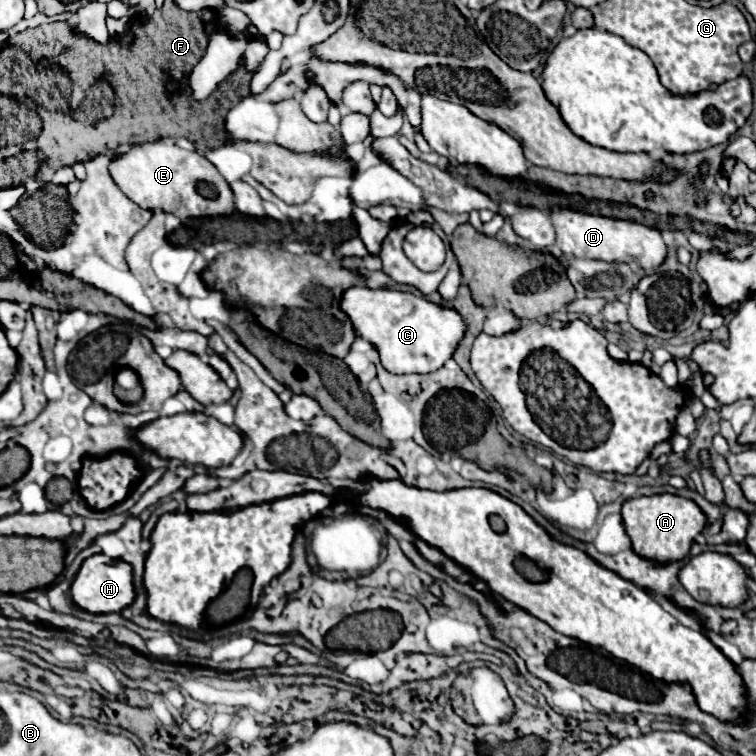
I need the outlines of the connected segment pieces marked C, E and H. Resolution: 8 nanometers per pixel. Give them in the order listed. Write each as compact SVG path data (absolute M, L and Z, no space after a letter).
M354 286L346 290L346 296L342 296L342 310L350 316L350 320L354 320L354 328L360 338L372 342L378 348L384 368L392 374L428 374L440 370L446 360L454 356L468 330L468 324L458 310L444 304L434 304L424 296L414 296L410 292L398 290L372 290L368 286Z
M168 140L138 144L136 148L118 154L108 164L114 184L140 208L164 210L180 218L190 216L226 216L234 212L232 190L222 174L202 154L188 152Z
M106 554L90 556L88 560L82 562L82 568L80 568L76 580L72 582L70 594L72 594L72 600L76 606L80 606L92 614L120 612L120 610L128 608L136 598L136 590L134 590L134 582L132 582L132 566L124 560L108 558Z

